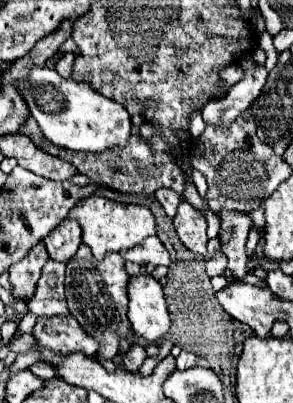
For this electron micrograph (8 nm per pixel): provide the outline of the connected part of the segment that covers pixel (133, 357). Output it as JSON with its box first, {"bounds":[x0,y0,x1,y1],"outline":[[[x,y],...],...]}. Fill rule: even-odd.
{"bounds":[120,345,146,371],"outline":[[[140,345],[128,349],[126,353],[120,355],[120,363],[122,363],[124,369],[128,369],[128,371],[138,371],[140,365],[144,363],[144,359],[146,359],[146,351],[144,351],[144,347],[140,347]]]}

